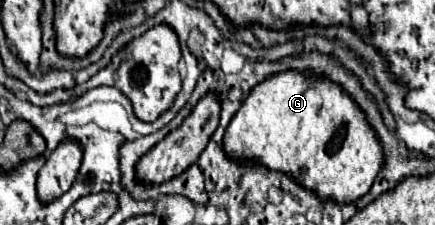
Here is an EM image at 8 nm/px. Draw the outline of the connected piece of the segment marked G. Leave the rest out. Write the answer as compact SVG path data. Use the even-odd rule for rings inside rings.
M298 72L270 76L252 88L250 96L228 124L224 134L224 152L232 154L232 158L264 162L268 170L280 170L282 174L296 178L296 184L306 190L316 190L320 198L336 198L340 206L344 206L344 202L356 202L368 194L382 166L382 146L354 100L344 94L340 86L324 78L304 78Z

